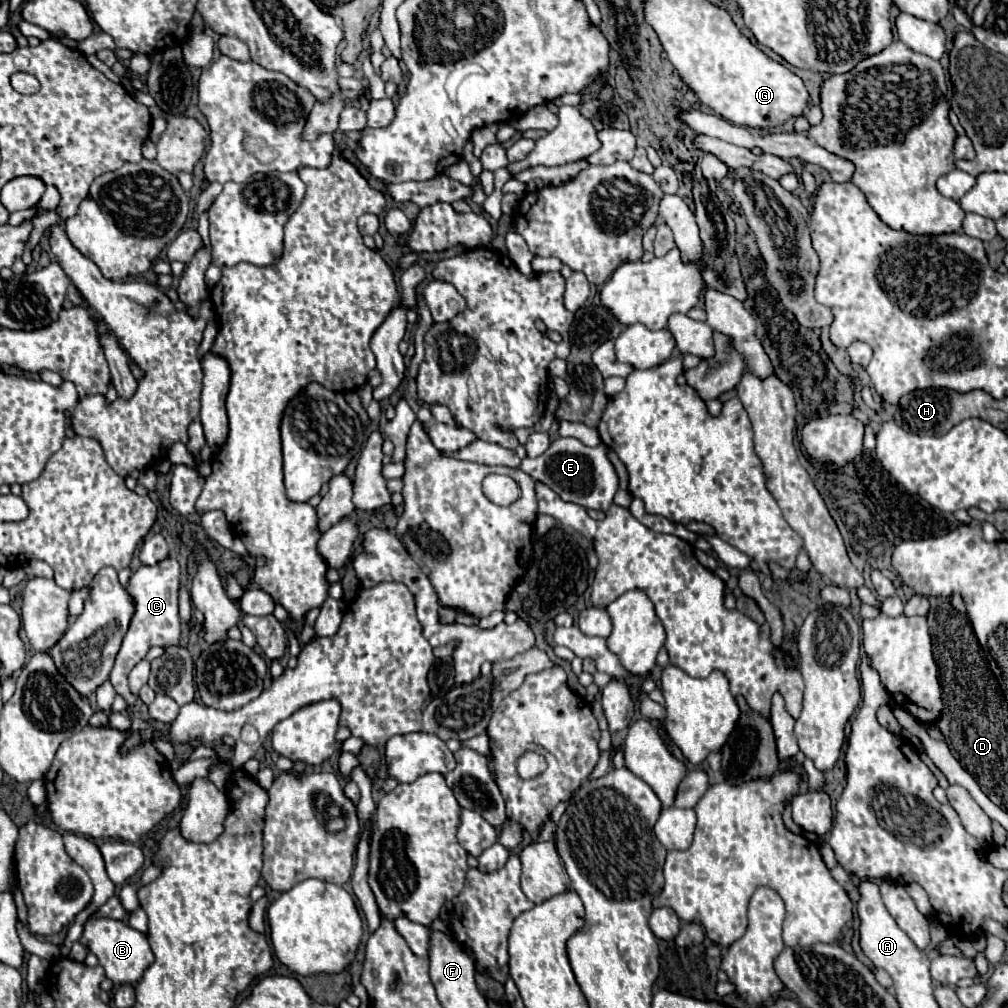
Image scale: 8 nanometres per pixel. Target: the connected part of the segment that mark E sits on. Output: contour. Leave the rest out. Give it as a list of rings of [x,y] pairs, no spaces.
[[[572,437],[556,439],[540,457],[524,457],[520,461],[520,469],[534,481],[544,483],[554,493],[558,493],[562,501],[582,505],[584,509],[606,511],[618,491],[618,475],[614,465],[608,461],[608,447],[604,443],[598,447],[588,447]]]

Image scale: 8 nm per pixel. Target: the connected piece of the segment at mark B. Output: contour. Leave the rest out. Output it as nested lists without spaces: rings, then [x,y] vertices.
[[[88,919],[82,935],[82,943],[90,947],[90,951],[98,957],[100,965],[106,969],[106,977],[116,985],[136,985],[142,979],[142,973],[154,963],[154,953],[148,945],[146,935],[128,927],[122,921],[114,919]]]

